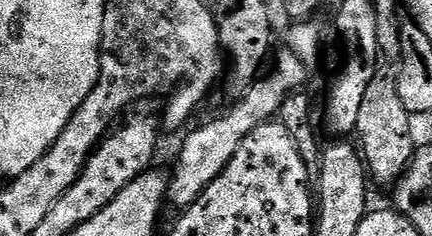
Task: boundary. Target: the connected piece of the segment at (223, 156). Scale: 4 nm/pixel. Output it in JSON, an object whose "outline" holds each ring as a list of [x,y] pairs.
{"outline":[[[297,22],[289,28],[287,32],[289,45],[278,51],[277,69],[264,78],[258,79],[253,87],[240,97],[237,106],[227,115],[221,116],[218,120],[210,122],[206,128],[197,128],[185,141],[181,144],[181,153],[177,156],[177,173],[171,176],[169,180],[169,191],[167,193],[168,203],[174,204],[177,210],[184,210],[192,206],[203,194],[203,190],[207,186],[211,186],[211,182],[215,182],[215,178],[219,178],[219,174],[223,174],[223,170],[227,166],[227,162],[231,162],[231,158],[235,158],[235,150],[239,150],[239,146],[243,142],[243,138],[247,138],[247,134],[251,134],[253,130],[261,124],[268,124],[281,111],[281,104],[285,97],[290,93],[296,93],[298,90],[304,89],[305,79],[309,76],[309,68],[313,68],[317,64],[317,59],[321,56],[321,28],[317,22]]]}

